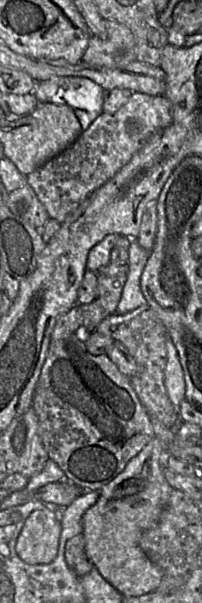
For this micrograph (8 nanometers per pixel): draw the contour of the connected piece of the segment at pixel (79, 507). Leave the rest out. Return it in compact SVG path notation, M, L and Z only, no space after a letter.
M99 490L84 491L70 505L62 508L61 511L61 535L60 544L66 545L72 537L82 534L82 519L84 513L93 506L99 498Z

